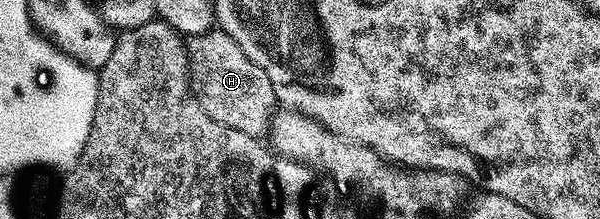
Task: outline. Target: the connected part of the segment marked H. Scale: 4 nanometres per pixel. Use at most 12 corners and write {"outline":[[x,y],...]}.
{"outline":[[218,28],[185,47],[213,120],[266,135],[276,83]]}

